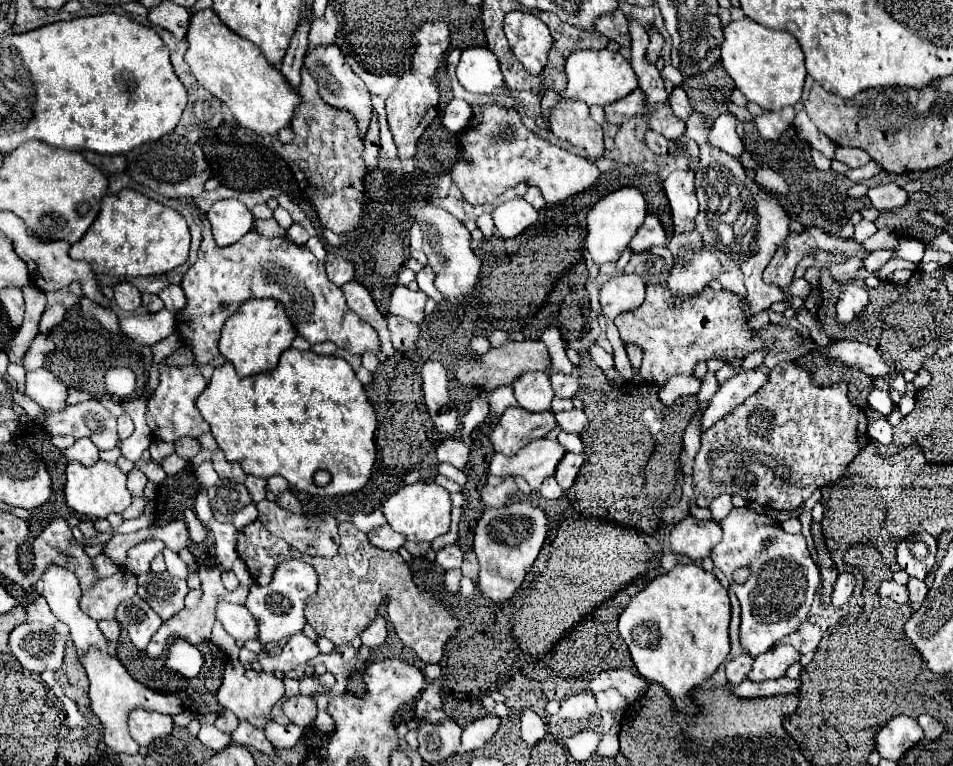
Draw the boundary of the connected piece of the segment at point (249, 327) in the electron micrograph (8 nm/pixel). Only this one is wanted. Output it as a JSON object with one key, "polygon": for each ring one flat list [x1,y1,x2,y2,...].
{"polygon":[[250,299,244,301,244,305,240,305,240,309,224,323,218,341,218,351,226,361,236,367,236,373,240,377,248,377,272,371,278,365,280,353,292,345,294,337,296,331,292,329,288,317,284,317,284,309,276,305,276,301]]}

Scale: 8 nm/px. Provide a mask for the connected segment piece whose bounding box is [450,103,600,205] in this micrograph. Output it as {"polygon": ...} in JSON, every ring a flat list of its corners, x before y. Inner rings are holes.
{"polygon":[[498,103,470,107,472,119,464,133,458,137,464,161,452,165,450,169,452,183,462,191,464,201,470,205,492,203,498,195,516,187,518,183,538,187,546,203,552,205,592,187,600,177,600,171,592,159,564,151,538,137,522,123,516,109]]}

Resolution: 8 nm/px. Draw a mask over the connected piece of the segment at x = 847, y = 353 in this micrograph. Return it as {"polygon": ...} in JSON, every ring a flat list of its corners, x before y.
{"polygon":[[838,341,836,345,832,345,828,349,818,349,818,351,828,355,828,357,842,359,842,363,856,367,856,369,864,371,866,375,872,375,872,377,882,377,882,375,890,373,890,367,884,363,882,355,866,343]]}

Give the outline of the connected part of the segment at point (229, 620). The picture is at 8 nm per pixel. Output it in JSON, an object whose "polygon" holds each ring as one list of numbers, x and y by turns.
{"polygon":[[218,603,216,617,224,625,224,629,236,639,236,641,258,641,258,621,252,617,252,613,242,605,232,603]]}

